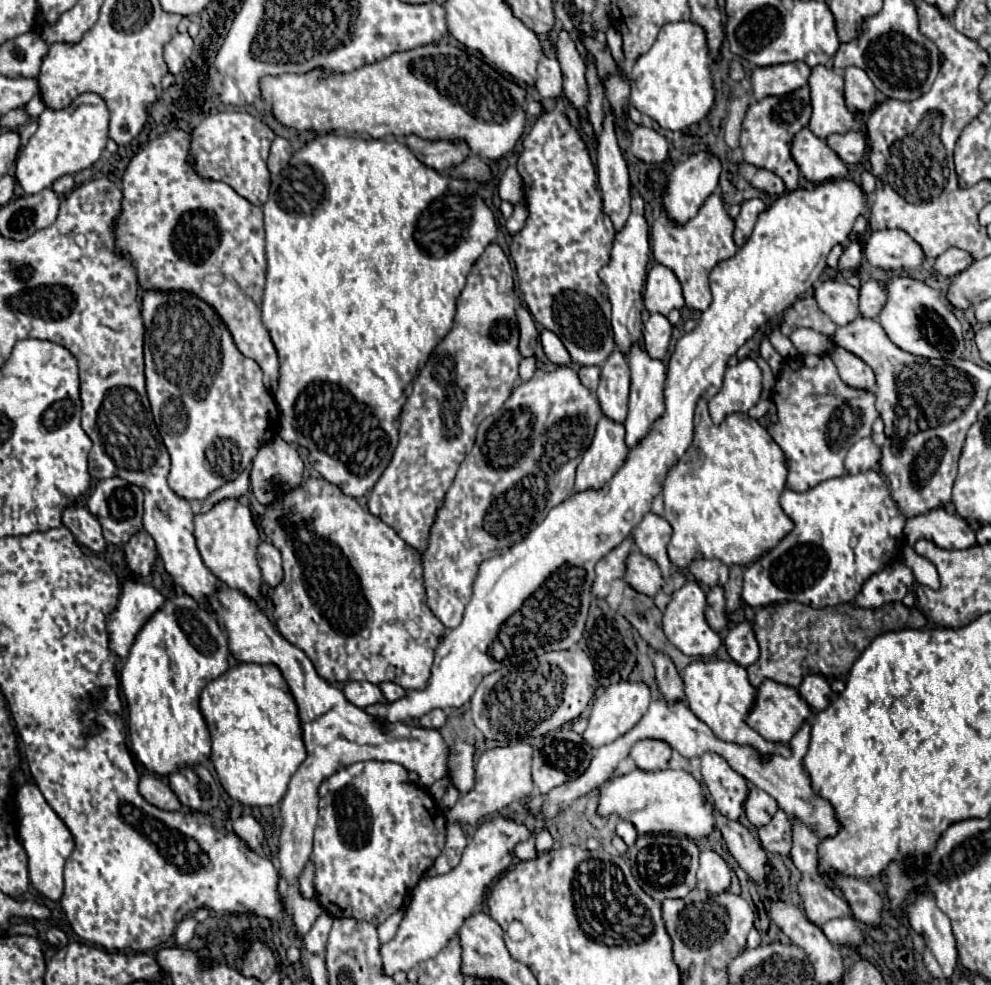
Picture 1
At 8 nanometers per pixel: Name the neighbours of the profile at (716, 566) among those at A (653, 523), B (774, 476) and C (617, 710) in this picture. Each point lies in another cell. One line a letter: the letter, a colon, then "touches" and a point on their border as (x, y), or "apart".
A: apart
B: touches (708, 558)
C: apart

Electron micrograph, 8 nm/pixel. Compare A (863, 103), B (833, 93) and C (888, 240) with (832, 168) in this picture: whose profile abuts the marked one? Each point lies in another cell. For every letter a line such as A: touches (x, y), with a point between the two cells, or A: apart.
A: apart
B: touches (815, 134)
C: apart

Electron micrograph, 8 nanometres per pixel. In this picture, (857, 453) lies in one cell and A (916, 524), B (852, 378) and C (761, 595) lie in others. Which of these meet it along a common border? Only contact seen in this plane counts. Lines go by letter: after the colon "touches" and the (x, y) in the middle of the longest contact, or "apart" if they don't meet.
A: apart
B: apart
C: touches (862, 471)

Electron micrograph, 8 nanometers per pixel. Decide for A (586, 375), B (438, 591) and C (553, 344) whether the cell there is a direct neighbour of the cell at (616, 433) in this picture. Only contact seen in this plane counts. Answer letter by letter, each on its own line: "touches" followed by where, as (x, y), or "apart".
A: apart
B: touches (585, 452)
C: apart

